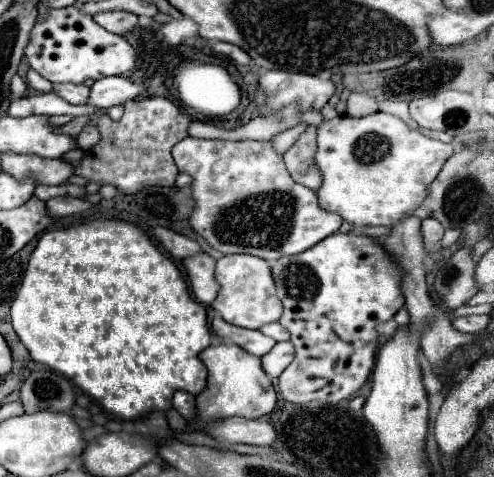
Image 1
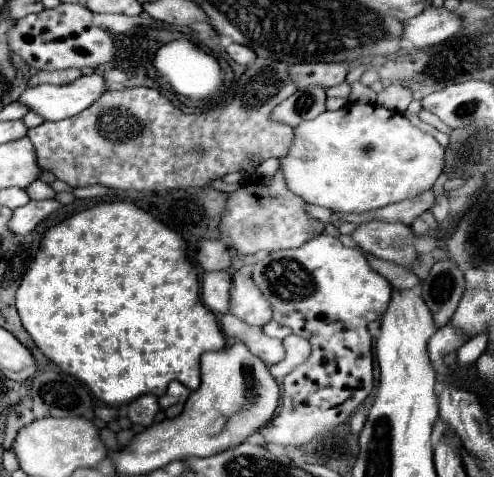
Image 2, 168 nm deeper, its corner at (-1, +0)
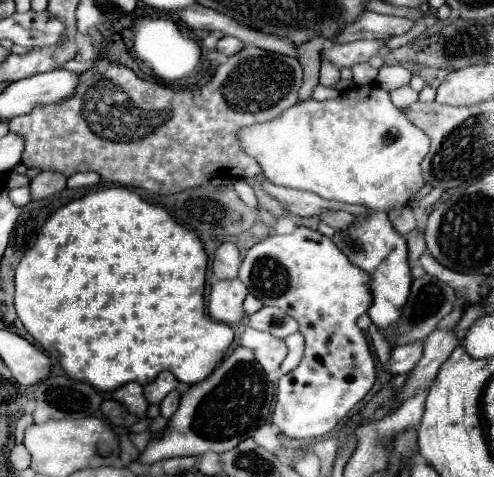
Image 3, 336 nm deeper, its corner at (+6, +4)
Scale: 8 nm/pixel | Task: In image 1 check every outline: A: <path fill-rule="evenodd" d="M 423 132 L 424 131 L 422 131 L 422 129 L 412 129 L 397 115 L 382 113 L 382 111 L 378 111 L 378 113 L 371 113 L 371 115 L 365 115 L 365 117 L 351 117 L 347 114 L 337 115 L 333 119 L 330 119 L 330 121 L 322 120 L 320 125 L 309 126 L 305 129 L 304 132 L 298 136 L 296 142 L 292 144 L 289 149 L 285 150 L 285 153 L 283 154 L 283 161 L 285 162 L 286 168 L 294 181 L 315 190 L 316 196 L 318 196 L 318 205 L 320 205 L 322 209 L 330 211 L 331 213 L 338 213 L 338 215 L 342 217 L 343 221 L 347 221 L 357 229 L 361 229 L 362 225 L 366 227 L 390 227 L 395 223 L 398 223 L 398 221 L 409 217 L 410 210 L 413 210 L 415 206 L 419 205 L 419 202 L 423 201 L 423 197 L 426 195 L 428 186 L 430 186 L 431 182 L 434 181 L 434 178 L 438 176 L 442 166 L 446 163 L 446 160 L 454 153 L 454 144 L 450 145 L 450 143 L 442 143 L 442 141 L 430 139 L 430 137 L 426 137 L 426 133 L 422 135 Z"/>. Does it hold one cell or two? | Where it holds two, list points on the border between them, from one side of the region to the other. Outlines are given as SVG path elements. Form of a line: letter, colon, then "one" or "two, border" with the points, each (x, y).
A: two, border (316, 126), (313, 163), (321, 178), (321, 182), (316, 190)

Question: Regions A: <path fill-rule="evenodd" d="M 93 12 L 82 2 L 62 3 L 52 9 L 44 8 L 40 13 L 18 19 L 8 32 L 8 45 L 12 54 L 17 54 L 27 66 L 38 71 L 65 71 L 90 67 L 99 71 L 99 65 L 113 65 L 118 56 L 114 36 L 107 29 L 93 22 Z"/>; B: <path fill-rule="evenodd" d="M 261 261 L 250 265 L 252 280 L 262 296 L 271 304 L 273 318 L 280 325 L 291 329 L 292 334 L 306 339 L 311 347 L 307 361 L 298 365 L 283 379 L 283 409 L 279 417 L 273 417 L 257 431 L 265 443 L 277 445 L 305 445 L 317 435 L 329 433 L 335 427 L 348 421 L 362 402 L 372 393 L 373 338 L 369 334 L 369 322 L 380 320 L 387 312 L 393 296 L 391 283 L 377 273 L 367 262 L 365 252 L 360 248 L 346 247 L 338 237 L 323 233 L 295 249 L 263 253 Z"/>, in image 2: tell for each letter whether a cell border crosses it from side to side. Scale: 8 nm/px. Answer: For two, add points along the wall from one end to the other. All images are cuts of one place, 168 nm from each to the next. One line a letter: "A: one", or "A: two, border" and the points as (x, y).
A: one
B: one

